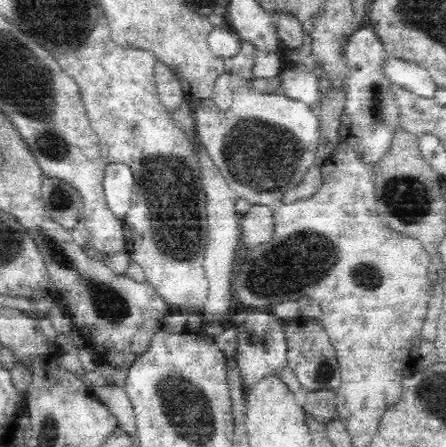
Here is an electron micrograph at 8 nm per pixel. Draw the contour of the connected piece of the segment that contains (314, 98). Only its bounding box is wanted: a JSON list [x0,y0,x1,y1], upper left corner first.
[283,66,324,110]

